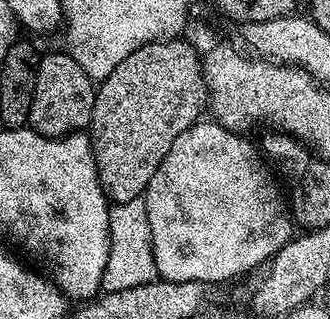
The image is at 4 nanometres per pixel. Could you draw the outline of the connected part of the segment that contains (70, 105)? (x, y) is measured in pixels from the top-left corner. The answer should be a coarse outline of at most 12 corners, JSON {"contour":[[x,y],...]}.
{"contour":[[68,52],[39,57],[29,129],[89,127],[96,89]]}

